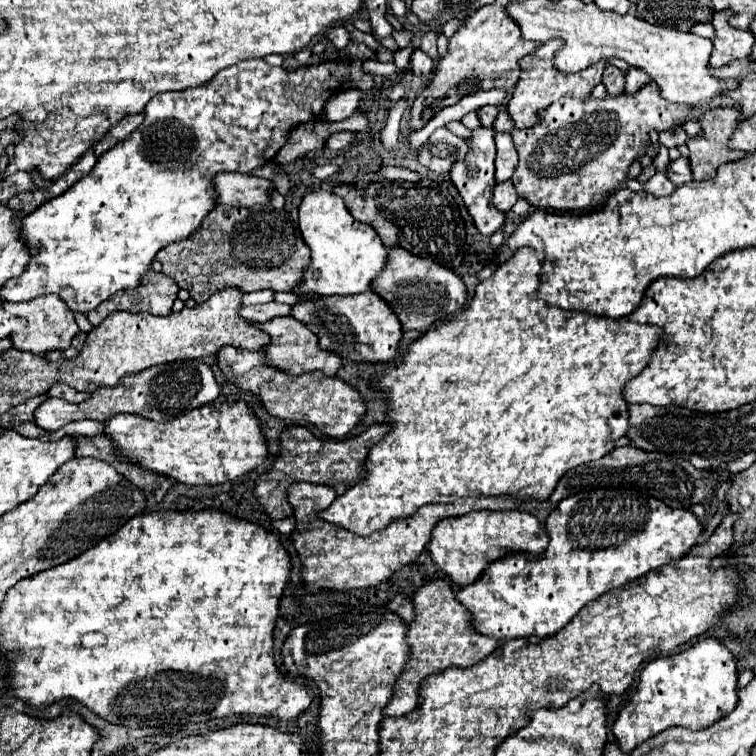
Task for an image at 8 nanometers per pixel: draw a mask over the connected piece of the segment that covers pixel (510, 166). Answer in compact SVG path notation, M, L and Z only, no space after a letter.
M496 132L496 182L504 182L514 174L514 168L518 164L518 154L512 142L512 136L508 132Z

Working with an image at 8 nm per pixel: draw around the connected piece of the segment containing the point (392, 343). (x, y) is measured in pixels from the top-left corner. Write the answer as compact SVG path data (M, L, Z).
M374 292L358 296L320 296L316 300L302 300L294 306L292 316L306 324L318 338L324 350L336 352L346 360L356 362L396 362L402 340L402 324L390 312L386 300Z

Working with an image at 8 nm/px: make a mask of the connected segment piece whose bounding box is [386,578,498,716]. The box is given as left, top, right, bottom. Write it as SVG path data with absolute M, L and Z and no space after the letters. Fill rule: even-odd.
M438 578L438 580L426 582L422 588L418 588L412 602L416 610L416 620L410 624L410 630L408 630L408 644L410 644L412 656L406 666L406 672L396 682L394 698L386 706L386 716L402 716L402 714L412 712L418 704L420 684L426 678L440 674L452 666L454 668L472 666L478 660L484 660L486 656L490 656L498 648L498 642L494 638L488 638L476 632L474 622L472 622L472 612L468 612L456 600L456 592L446 580Z

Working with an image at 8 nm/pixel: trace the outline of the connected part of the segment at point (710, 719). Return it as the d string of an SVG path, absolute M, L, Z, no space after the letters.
M714 636L702 638L676 656L660 656L646 664L640 674L638 690L628 706L620 710L612 732L622 752L632 752L644 740L656 736L670 726L686 726L692 730L708 728L716 720L730 714L738 704L738 672L734 654Z

